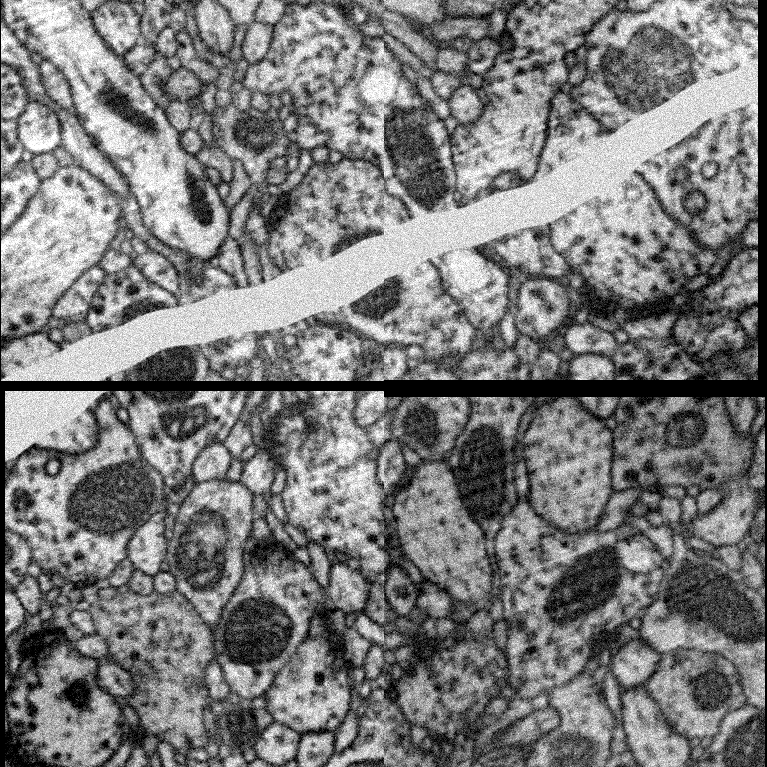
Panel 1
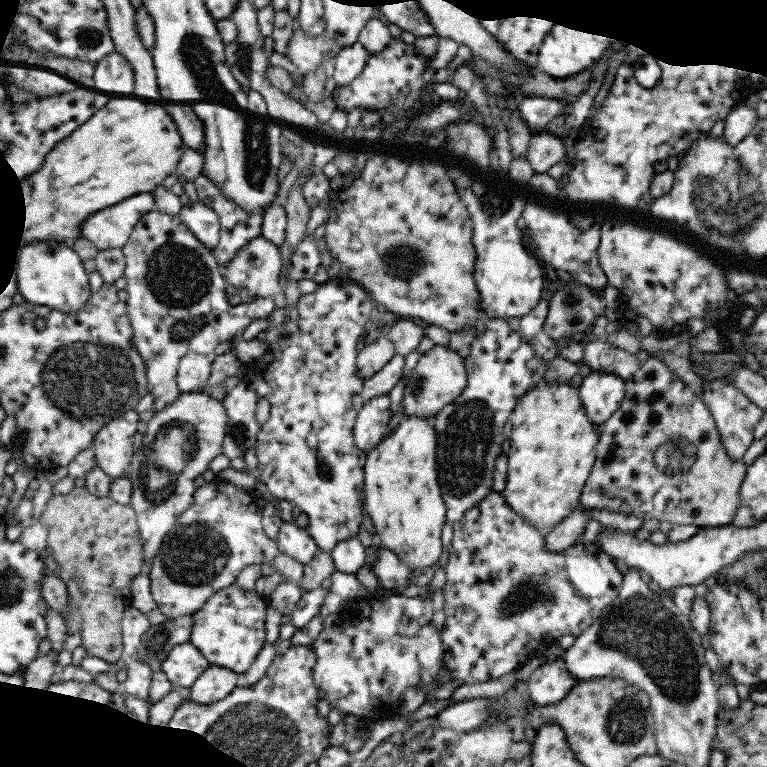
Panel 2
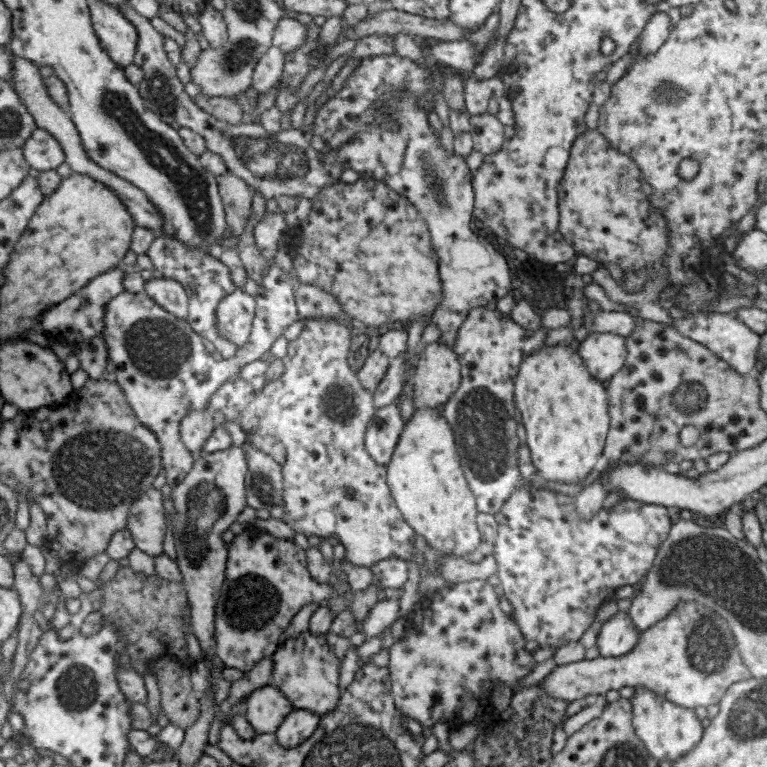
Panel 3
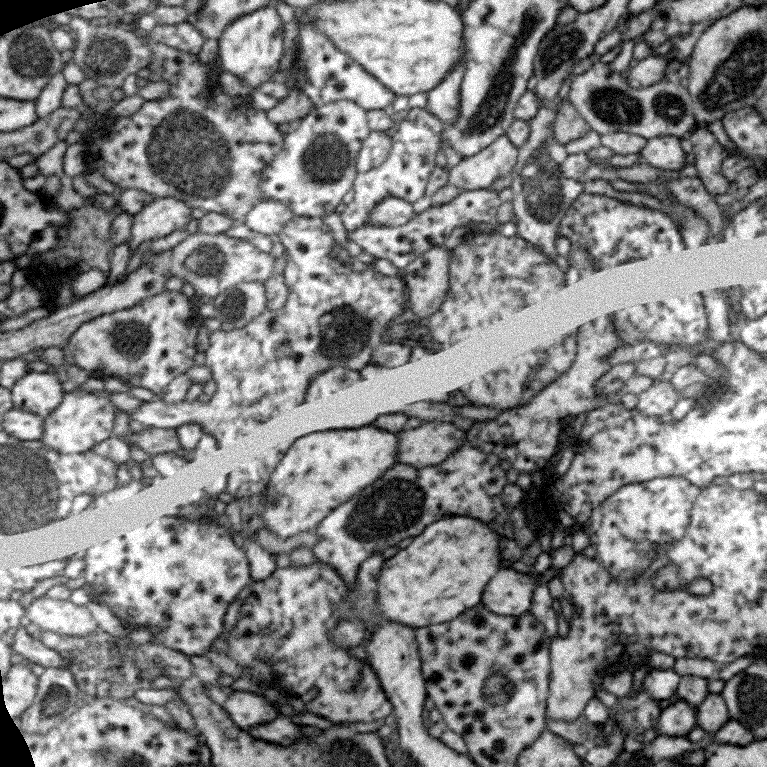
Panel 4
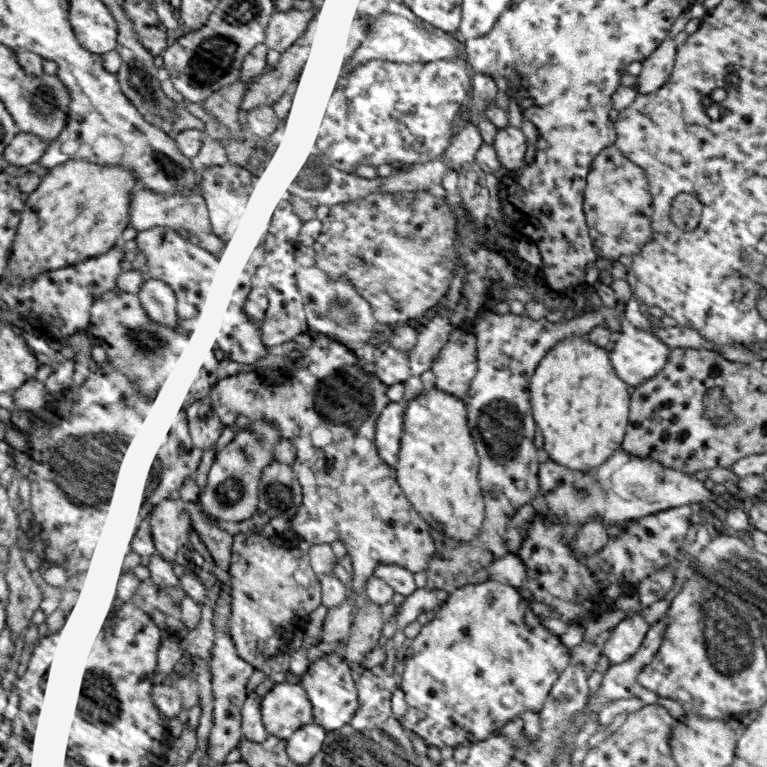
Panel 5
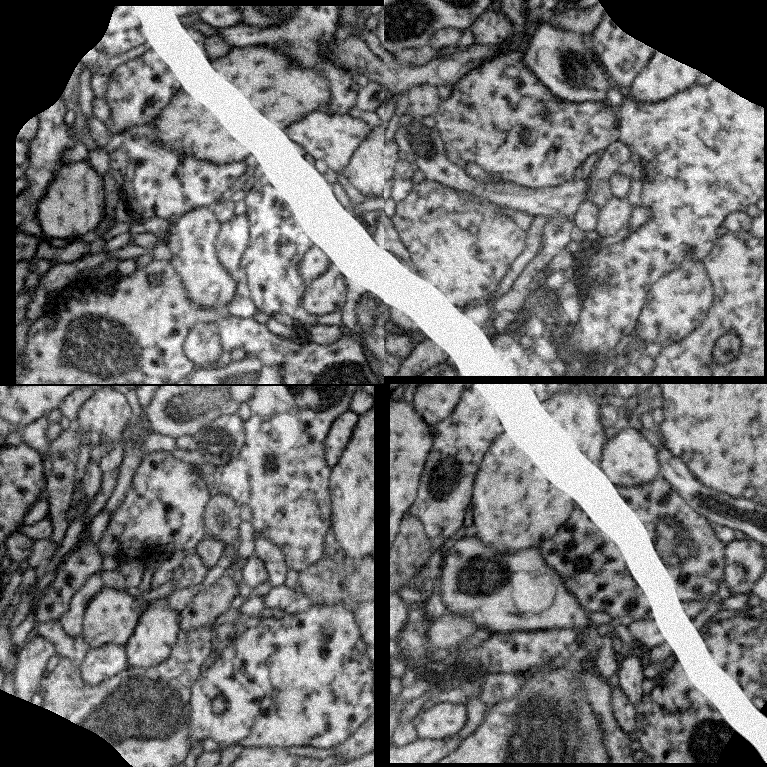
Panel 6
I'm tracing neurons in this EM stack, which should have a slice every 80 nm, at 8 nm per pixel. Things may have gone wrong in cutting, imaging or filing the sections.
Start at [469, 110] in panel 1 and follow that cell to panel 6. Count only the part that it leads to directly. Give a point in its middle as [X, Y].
[615, 212]

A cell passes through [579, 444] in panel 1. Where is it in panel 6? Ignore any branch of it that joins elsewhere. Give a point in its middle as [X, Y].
[520, 499]

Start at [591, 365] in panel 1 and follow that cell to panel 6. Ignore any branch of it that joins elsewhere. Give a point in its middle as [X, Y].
[629, 459]

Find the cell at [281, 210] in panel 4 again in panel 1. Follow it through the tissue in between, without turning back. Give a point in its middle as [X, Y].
[213, 462]

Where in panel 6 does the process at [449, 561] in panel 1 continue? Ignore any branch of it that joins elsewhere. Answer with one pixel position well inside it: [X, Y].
[365, 486]

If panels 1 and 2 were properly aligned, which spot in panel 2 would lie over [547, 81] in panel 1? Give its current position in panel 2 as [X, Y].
[625, 186]

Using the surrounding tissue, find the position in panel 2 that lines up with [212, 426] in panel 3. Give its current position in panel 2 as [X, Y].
[210, 367]

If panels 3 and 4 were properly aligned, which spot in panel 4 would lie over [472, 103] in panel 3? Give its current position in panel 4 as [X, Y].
[682, 370]

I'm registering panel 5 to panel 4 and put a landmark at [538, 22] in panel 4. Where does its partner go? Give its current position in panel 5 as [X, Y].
[109, 93]

